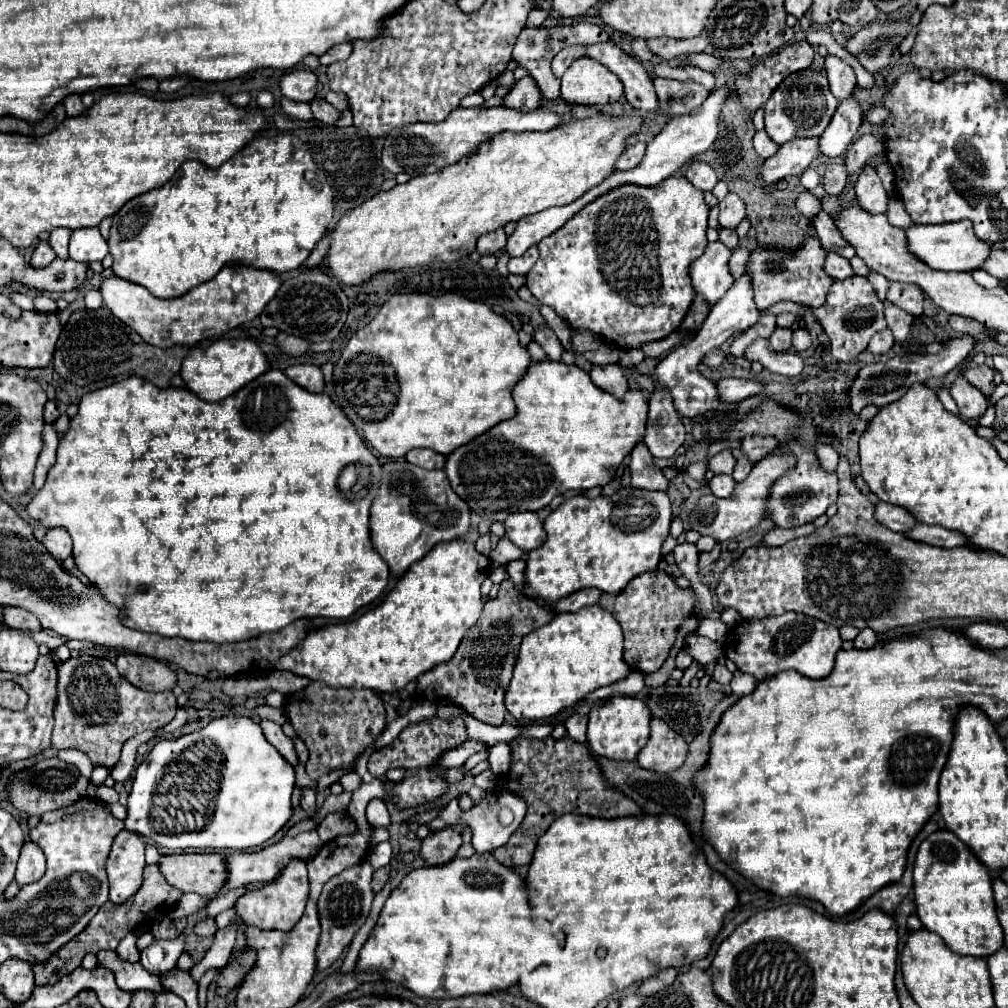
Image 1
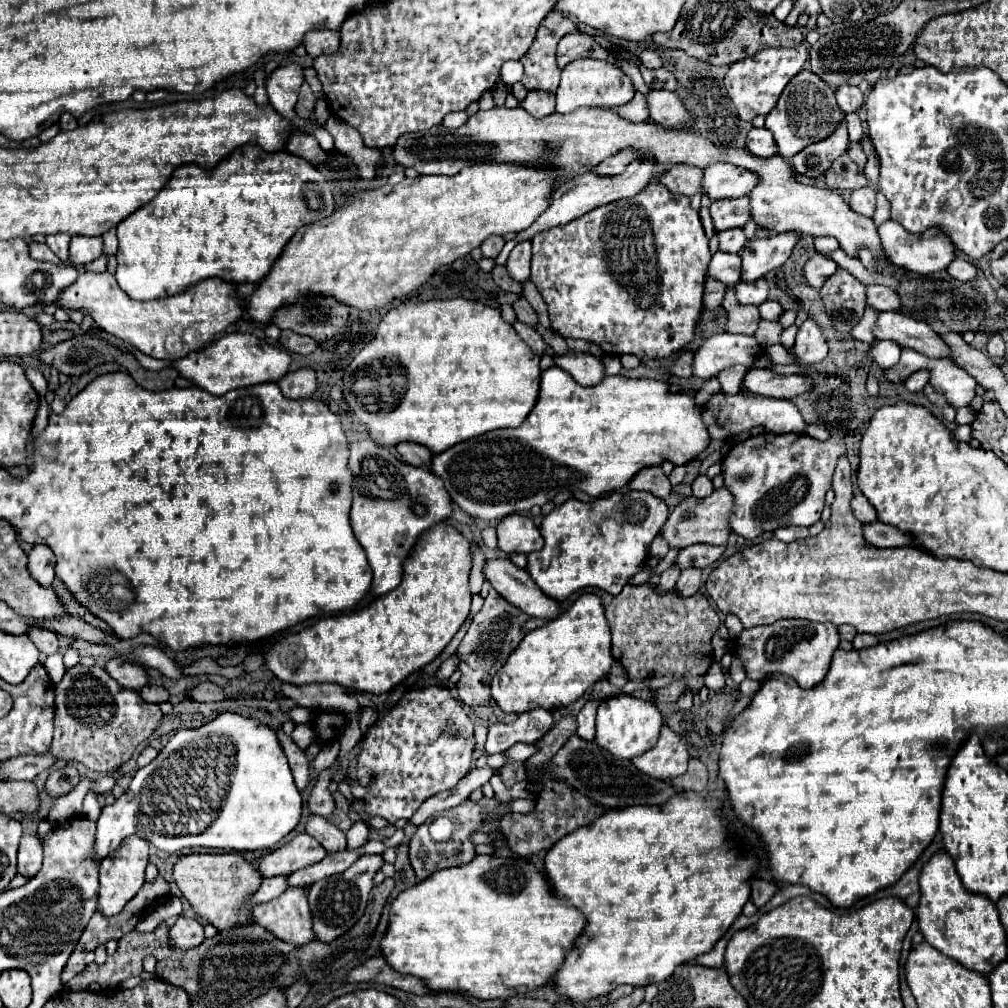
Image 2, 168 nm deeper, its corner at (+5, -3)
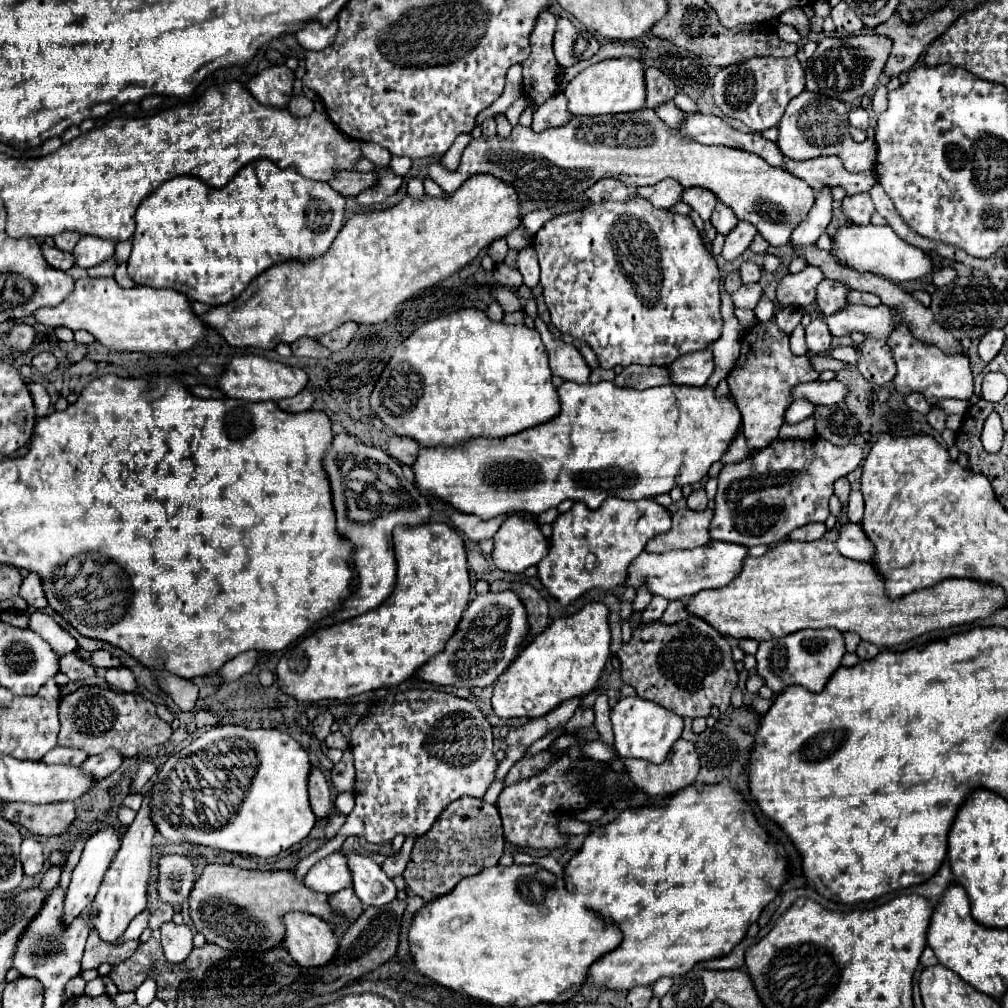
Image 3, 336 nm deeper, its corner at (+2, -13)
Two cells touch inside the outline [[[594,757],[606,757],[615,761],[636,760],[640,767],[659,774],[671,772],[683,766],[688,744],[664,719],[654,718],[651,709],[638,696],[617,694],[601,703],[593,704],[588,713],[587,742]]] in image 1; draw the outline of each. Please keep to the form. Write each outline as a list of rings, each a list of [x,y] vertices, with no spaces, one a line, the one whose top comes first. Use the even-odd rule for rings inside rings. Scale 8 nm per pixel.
[[[617,694],[601,703],[593,704],[588,713],[587,742],[594,757],[615,761],[636,760],[639,751],[647,745],[650,724],[654,718],[651,709],[638,696]]]
[[[652,718],[649,741],[637,754],[636,762],[640,764],[640,767],[656,771],[659,774],[671,774],[671,772],[683,766],[687,752],[688,744],[683,736],[676,733],[664,719]]]

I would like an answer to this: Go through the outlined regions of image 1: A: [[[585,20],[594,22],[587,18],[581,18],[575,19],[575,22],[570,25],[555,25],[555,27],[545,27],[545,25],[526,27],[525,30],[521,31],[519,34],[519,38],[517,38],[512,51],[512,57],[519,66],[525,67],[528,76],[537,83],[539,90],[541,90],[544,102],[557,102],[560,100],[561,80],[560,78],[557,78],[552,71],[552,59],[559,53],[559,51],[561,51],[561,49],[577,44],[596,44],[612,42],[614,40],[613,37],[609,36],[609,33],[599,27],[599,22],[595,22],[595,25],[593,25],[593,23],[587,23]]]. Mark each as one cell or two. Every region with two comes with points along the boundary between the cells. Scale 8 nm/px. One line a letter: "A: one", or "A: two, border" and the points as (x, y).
A: one

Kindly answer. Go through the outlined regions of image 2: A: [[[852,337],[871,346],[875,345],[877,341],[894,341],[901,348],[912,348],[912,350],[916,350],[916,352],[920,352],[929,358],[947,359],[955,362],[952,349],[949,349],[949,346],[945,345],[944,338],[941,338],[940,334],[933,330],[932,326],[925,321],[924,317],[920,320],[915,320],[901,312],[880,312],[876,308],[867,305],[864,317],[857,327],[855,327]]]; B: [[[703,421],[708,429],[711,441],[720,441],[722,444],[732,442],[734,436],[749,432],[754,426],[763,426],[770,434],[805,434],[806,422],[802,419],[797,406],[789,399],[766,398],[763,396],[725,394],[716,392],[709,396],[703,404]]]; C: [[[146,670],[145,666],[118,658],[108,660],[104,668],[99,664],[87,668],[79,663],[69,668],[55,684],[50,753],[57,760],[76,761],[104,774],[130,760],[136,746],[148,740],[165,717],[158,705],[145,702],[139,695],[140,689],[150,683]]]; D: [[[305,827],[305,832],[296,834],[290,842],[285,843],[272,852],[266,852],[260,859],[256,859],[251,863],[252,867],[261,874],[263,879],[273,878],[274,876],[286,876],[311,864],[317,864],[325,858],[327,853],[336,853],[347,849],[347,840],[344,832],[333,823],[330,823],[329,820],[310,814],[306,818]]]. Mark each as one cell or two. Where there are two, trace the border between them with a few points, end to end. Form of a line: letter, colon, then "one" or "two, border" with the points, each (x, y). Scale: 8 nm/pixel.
A: two, border (881, 312), (876, 317), (876, 322), (872, 329), (873, 335), (877, 340)
B: one
C: two, border (105, 667), (107, 672), (120, 685), (138, 692)
D: two, border (305, 833), (311, 835), (325, 849), (326, 853)

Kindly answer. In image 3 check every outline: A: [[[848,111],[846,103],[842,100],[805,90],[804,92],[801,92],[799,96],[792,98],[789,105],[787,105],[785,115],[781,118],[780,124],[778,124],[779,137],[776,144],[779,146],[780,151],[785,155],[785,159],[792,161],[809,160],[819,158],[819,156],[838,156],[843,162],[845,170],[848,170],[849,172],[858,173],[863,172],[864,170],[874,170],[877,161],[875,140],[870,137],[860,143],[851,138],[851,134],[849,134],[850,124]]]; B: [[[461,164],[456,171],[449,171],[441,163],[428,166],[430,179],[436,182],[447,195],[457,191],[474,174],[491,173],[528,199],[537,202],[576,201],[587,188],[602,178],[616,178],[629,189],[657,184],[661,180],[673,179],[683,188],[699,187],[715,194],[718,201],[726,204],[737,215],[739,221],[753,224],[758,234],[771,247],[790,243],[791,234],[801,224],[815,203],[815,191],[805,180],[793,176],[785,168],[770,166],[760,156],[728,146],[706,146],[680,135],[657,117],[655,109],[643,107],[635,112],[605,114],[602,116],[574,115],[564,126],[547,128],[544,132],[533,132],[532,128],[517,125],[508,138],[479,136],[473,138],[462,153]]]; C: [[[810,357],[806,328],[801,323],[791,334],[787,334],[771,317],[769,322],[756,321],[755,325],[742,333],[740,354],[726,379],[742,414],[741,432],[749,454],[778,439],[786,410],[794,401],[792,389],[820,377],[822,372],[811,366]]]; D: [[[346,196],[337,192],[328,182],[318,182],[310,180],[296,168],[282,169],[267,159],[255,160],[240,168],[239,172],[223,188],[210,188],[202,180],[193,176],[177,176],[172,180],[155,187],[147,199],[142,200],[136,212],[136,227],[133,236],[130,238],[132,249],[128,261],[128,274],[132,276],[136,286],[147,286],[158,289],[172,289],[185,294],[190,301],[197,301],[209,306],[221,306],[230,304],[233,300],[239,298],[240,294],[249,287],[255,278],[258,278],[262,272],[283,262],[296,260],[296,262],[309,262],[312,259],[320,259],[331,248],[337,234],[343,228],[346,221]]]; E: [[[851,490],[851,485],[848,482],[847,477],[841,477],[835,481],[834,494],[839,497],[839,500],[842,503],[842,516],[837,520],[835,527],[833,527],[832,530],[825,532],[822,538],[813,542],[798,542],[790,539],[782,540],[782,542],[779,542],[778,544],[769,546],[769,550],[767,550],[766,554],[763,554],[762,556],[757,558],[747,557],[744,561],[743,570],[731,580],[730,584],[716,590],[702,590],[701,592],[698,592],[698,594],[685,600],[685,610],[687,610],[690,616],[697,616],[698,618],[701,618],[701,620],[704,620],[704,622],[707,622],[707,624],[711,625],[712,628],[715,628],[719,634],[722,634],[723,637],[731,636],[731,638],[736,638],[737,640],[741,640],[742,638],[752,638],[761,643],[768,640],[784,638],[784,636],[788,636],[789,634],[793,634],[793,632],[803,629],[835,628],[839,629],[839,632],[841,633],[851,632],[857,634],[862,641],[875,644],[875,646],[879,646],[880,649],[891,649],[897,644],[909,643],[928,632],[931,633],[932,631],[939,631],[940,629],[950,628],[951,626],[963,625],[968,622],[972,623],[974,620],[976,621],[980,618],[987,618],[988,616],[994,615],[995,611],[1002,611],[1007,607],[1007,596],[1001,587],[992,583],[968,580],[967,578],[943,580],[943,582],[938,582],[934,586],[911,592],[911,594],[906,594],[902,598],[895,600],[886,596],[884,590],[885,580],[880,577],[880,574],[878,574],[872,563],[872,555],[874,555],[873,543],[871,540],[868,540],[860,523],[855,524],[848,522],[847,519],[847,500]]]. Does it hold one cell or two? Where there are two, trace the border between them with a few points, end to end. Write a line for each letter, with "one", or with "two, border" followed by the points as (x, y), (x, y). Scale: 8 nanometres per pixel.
A: one
B: one
C: two, border (790, 334), (789, 348), (797, 355), (808, 354)
D: one
E: two, border (848, 522), (840, 528), (836, 536), (835, 548), (842, 555), (851, 559), (871, 561)

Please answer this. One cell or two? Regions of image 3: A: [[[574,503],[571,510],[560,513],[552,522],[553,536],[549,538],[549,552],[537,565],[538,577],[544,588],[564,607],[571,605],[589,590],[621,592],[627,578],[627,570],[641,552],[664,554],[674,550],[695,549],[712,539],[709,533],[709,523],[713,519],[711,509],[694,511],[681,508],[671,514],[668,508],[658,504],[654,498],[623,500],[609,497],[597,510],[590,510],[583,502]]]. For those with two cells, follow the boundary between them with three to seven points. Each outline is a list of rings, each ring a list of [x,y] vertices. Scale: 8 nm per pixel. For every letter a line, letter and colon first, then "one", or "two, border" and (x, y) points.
A: two, border (672, 514), (670, 526), (661, 534), (652, 538), (645, 545), (644, 550)

